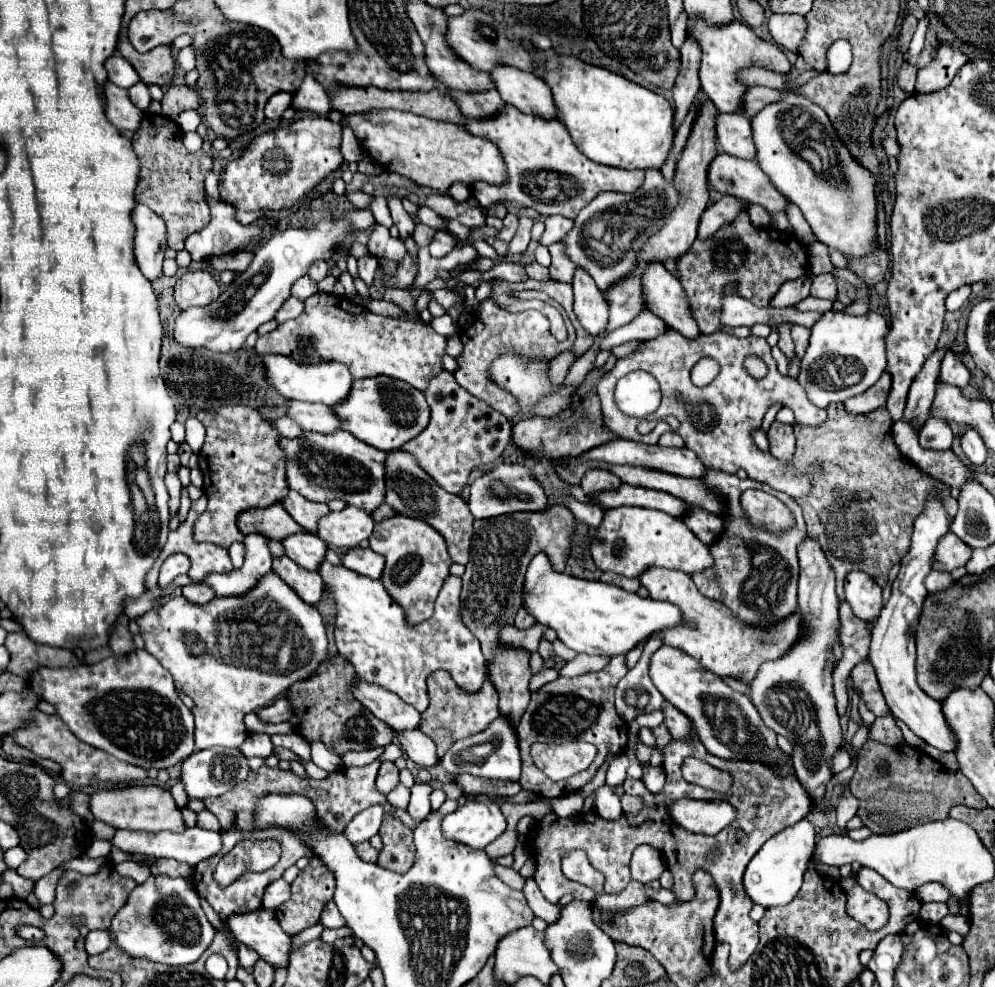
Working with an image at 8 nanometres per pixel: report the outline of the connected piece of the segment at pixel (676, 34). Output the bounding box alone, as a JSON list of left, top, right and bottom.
[671,13,687,49]

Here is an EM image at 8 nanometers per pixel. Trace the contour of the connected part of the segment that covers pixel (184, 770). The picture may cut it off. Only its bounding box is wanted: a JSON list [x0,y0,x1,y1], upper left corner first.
[181,747,249,799]

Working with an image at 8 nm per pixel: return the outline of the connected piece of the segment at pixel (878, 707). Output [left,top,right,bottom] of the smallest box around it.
[851,661,891,717]

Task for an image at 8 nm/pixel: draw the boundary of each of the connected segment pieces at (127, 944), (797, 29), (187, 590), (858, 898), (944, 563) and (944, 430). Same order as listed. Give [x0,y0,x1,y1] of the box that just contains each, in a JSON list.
[[85,875,215,965],[767,15,805,51],[183,585,215,603],[847,883,889,931],[933,533,971,571],[919,417,953,451]]

